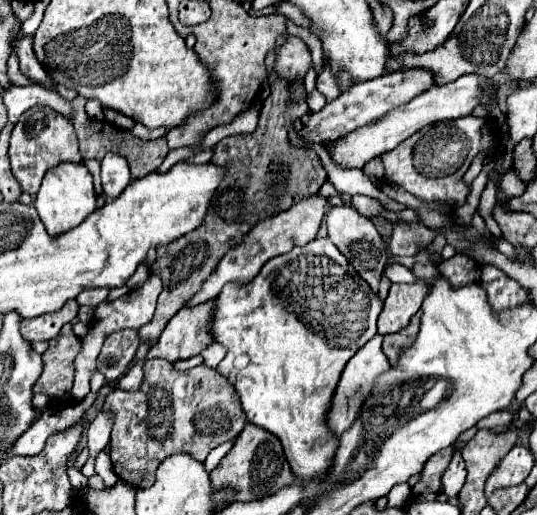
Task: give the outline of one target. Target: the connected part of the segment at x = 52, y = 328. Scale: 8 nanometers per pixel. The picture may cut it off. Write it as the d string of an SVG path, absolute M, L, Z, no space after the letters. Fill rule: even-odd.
M70 300L70 302L66 302L66 308L60 308L58 312L42 314L32 320L22 320L22 336L26 336L26 340L30 340L30 342L52 340L54 336L60 334L60 328L64 324L68 324L68 322L72 322L72 318L76 318L76 310L78 310L78 302Z

